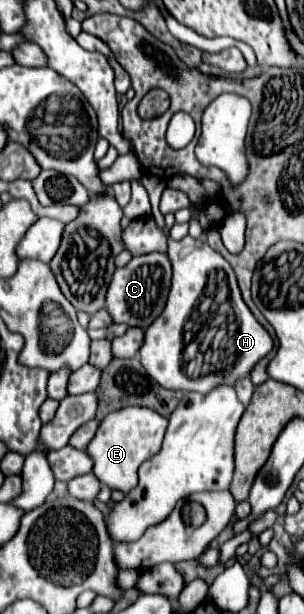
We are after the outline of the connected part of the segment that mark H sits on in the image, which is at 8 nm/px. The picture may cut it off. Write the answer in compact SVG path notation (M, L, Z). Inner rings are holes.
M184 237L182 241L168 239L168 257L174 269L172 289L164 311L146 329L140 363L164 389L198 391L206 395L206 391L218 385L234 387L274 349L270 333L256 321L244 303L230 263L204 241L192 237ZM212 273L214 295L208 293Z

